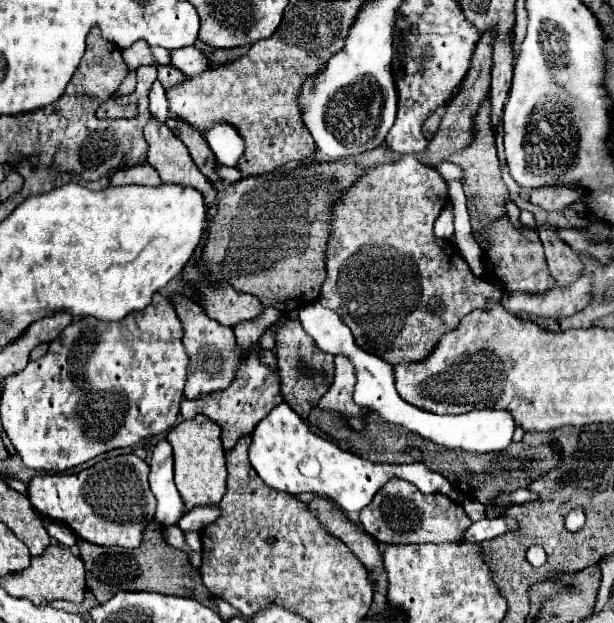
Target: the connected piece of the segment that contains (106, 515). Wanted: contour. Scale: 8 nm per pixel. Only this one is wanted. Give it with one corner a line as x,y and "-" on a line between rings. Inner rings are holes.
136,454
104,458
78,474
40,474
28,482
34,510
66,524
78,538
98,546
138,548
144,528
154,520
156,498
148,486
148,464

